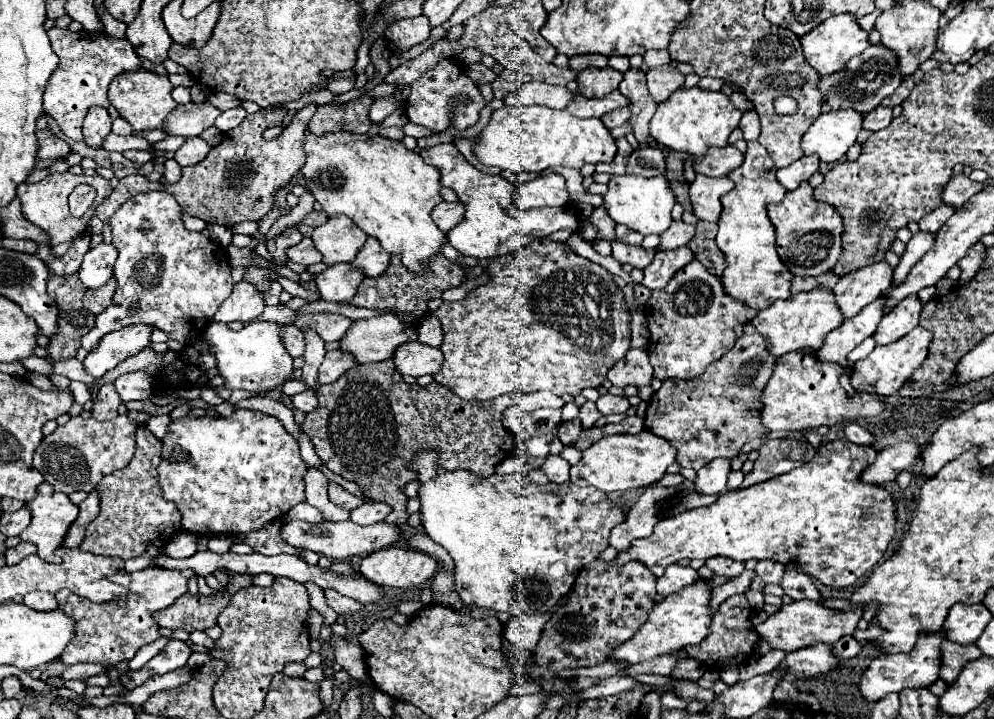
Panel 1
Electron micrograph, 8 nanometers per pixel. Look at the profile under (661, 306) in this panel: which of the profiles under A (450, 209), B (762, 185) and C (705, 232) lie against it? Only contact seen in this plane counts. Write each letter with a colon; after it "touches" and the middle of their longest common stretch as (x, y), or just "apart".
A: apart
B: touches (735, 298)
C: touches (706, 268)

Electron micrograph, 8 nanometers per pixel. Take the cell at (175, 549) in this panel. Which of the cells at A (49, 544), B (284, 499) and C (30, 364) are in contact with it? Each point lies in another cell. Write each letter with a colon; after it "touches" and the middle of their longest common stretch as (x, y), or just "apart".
A: apart
B: touches (190, 531)
C: apart

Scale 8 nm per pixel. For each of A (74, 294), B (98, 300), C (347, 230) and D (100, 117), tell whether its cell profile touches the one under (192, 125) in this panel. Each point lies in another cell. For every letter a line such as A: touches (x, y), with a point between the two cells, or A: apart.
A: apart
B: apart
C: apart
D: apart

